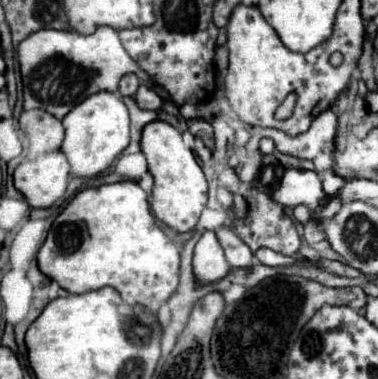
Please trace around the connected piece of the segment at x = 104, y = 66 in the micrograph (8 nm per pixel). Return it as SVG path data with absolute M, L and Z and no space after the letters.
M99 27L91 35L77 31L41 29L23 39L17 47L17 59L23 77L25 109L43 109L57 119L63 119L75 105L99 91L117 93L119 79L127 73L135 73L147 81L147 75L127 55L121 39L113 27Z

